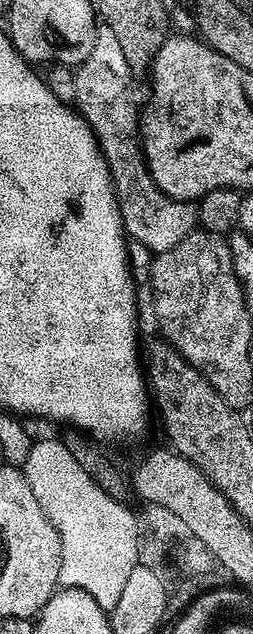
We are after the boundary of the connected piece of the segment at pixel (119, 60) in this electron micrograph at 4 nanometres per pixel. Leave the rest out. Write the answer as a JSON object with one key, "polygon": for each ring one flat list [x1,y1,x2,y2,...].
{"polygon":[[104,23,98,24,93,50,75,71,75,101,109,167,124,232,151,249,152,254,158,255,171,250,194,230,198,222,198,208,194,202,177,201,165,196,153,183,143,157,139,132,141,117,137,105,135,109,131,101,129,79,131,72,114,32]]}

